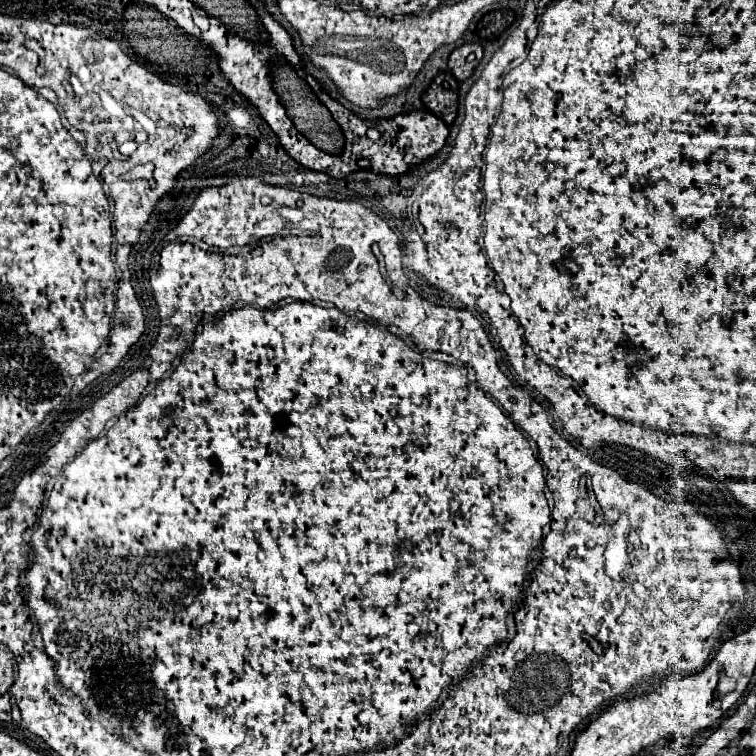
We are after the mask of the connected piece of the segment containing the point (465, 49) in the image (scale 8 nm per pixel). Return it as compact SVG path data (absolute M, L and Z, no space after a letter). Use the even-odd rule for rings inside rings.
M464 44L460 48L456 48L452 54L450 54L450 60L448 60L448 66L452 70L452 74L456 76L458 82L464 82L466 78L472 76L472 72L476 70L478 66L478 60L482 60L483 48L480 44ZM470 54L476 54L476 60L469 62L466 60Z

